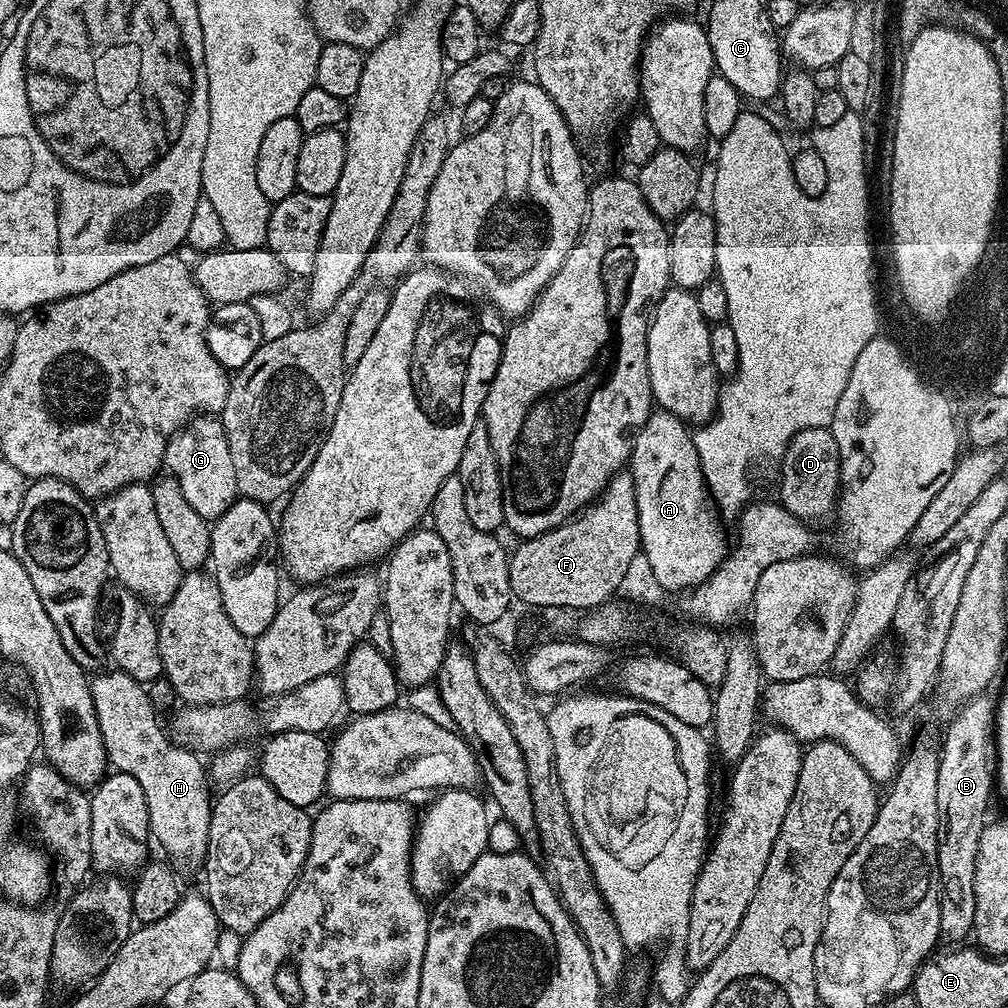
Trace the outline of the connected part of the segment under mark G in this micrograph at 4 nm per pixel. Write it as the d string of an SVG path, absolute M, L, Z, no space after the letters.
M197 414L176 431L166 446L164 468L179 482L186 502L206 521L215 522L239 497L230 444L217 415Z

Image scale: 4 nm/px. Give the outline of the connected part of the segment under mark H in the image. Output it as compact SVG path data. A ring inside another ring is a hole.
M119 670L101 671L99 674L93 675L90 680L90 687L92 689L92 697L94 698L94 714L98 718L98 730L102 730L102 742L104 743L104 755L107 763L111 765L115 771L125 772L130 774L138 782L138 786L142 786L142 794L146 794L146 810L148 811L148 831L154 837L158 843L164 847L163 855L167 857L169 861L177 869L182 868L196 868L199 869L204 863L204 855L208 853L208 831L210 830L210 814L212 813L212 805L214 803L213 793L208 793L210 789L210 776L206 771L206 764L199 760L201 757L197 755L195 751L187 752L184 748L179 748L176 744L171 744L168 741L168 736L164 733L164 728L160 725L160 720L156 717L156 708L152 705L152 700L148 697L149 689L145 685L139 684L134 678L130 678L130 674Z

